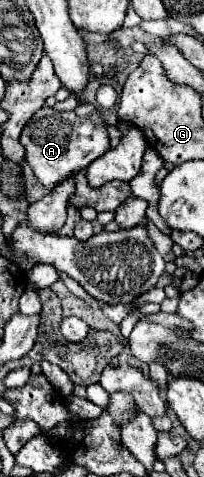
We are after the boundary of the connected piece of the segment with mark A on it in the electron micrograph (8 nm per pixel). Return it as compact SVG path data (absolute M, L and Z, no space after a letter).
M81 103L73 111L55 111L41 107L21 131L19 143L25 147L25 161L31 165L35 177L47 187L55 187L61 179L85 169L99 155L109 151L107 123L99 107Z

